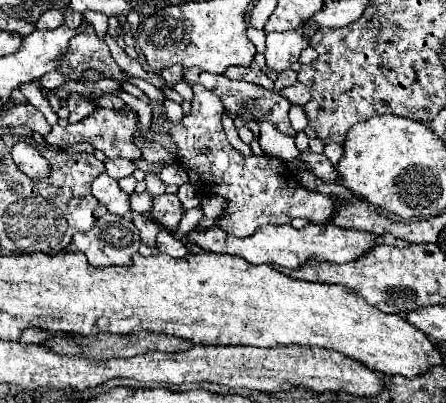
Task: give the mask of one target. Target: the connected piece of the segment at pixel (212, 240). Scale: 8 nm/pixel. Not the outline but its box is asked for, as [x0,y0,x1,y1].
[186,224,378,268]

